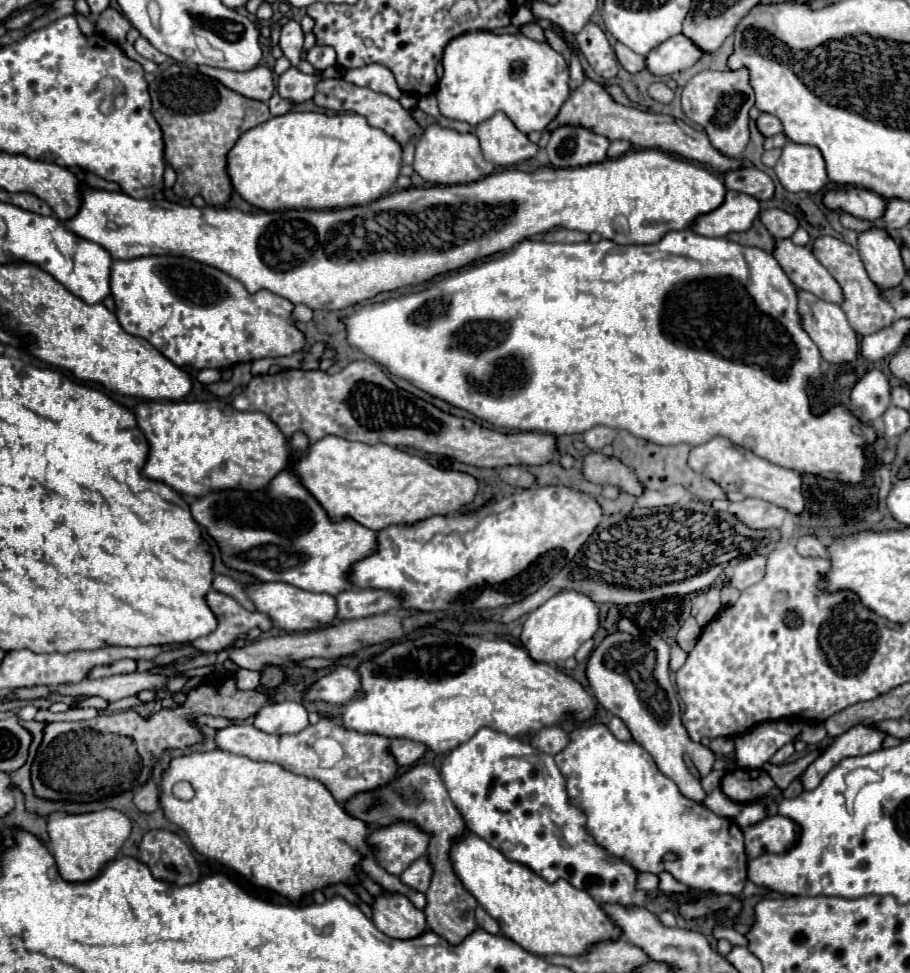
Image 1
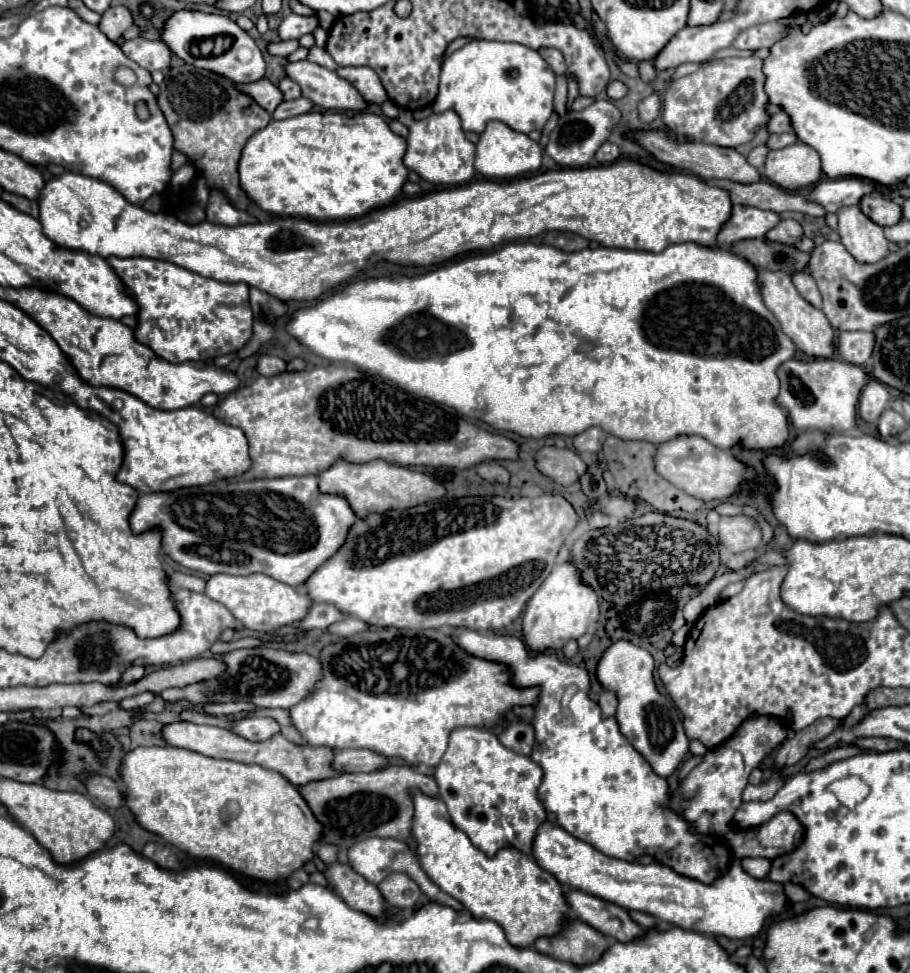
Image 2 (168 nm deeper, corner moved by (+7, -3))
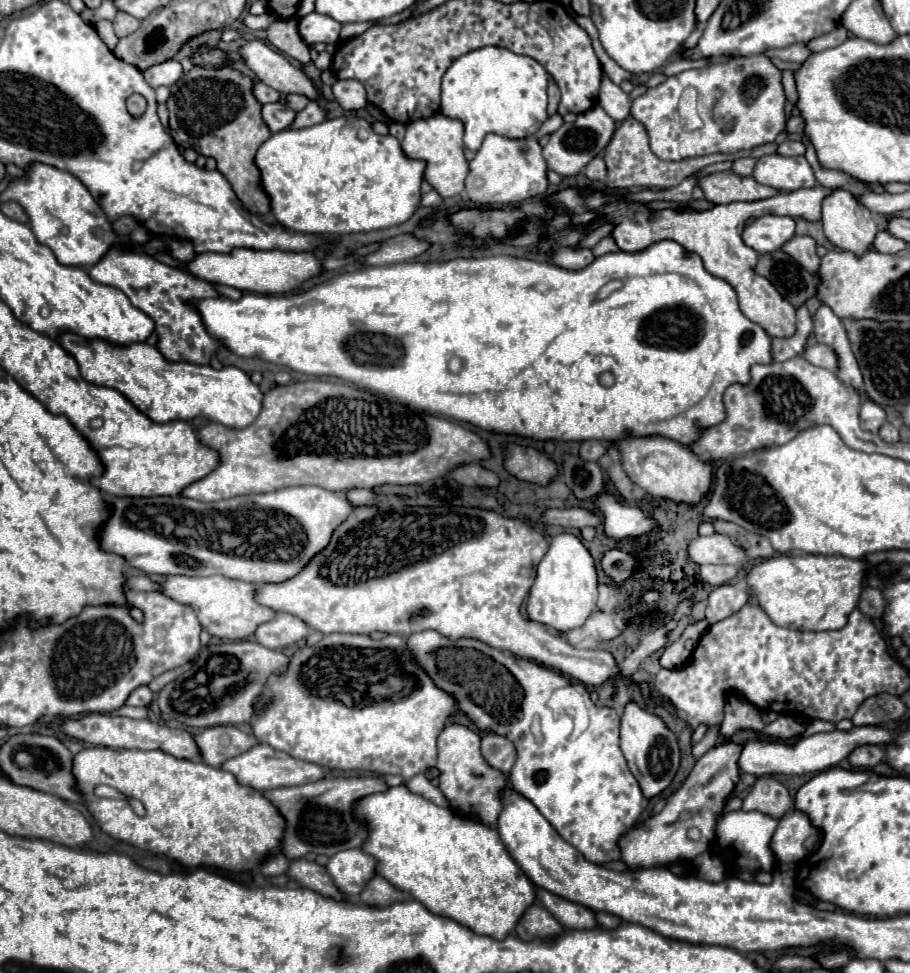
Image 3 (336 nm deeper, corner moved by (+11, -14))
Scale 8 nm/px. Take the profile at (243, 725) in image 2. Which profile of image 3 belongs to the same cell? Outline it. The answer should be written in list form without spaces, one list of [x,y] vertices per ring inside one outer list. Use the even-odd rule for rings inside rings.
[[[236,726],[206,728],[204,732],[194,734],[194,742],[198,746],[200,760],[210,766],[220,766],[224,764],[224,760],[238,756],[240,752],[246,752],[248,748],[256,746],[252,734],[246,734]]]

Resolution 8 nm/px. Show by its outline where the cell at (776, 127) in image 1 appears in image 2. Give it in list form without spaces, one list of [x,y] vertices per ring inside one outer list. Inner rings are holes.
[[[778,111],[778,113],[772,113],[768,123],[766,123],[766,129],[768,133],[784,133],[784,131],[792,131],[790,127],[790,121],[788,121],[788,115],[784,111]]]

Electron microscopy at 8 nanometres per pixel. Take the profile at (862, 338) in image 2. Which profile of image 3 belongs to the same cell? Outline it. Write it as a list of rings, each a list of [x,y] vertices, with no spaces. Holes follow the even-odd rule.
[[[812,342],[812,344],[808,344],[804,348],[804,352],[800,356],[806,358],[808,362],[812,362],[814,366],[820,366],[820,368],[836,372],[836,354],[828,346],[824,346],[824,344]]]

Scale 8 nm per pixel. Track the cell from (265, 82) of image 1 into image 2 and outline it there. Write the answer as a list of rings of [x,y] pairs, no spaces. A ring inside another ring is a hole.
[[[260,79],[260,81],[254,81],[254,83],[238,83],[236,89],[240,93],[252,97],[268,113],[272,113],[272,109],[276,109],[276,105],[282,101],[280,89],[274,83],[270,83],[268,79]]]

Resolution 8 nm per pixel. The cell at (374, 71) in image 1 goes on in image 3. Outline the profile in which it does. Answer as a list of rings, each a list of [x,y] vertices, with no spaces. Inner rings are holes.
[[[336,80],[332,92],[344,110],[360,110],[368,104],[364,86],[358,80]]]

